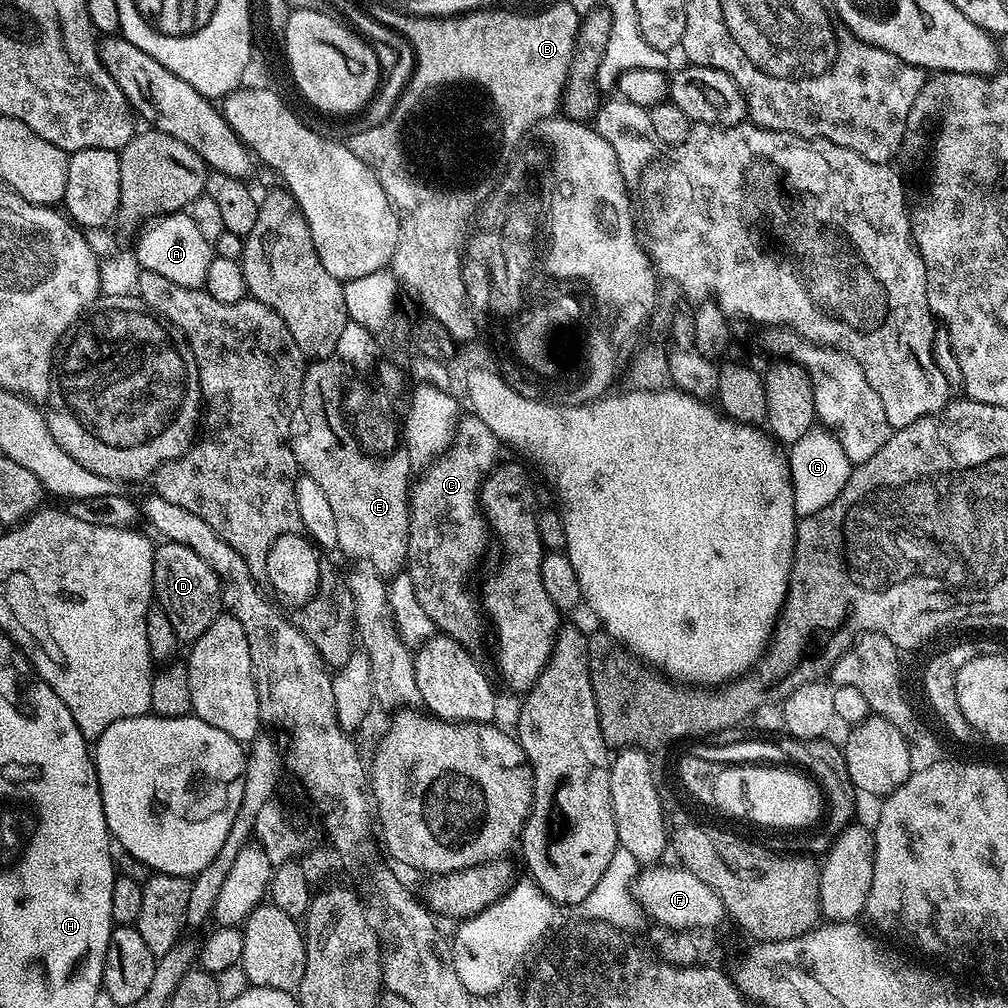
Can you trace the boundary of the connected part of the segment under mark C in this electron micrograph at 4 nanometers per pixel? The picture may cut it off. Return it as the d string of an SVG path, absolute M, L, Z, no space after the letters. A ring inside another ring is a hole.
M474 414L465 415L454 429L451 444L423 469L420 481L410 488L408 509L408 558L406 573L413 582L418 603L426 610L435 627L444 634L476 632L480 628L481 613L472 605L472 592L468 589L468 571L479 562L488 548L490 529L480 506L480 486L484 477L501 459L502 441Z

